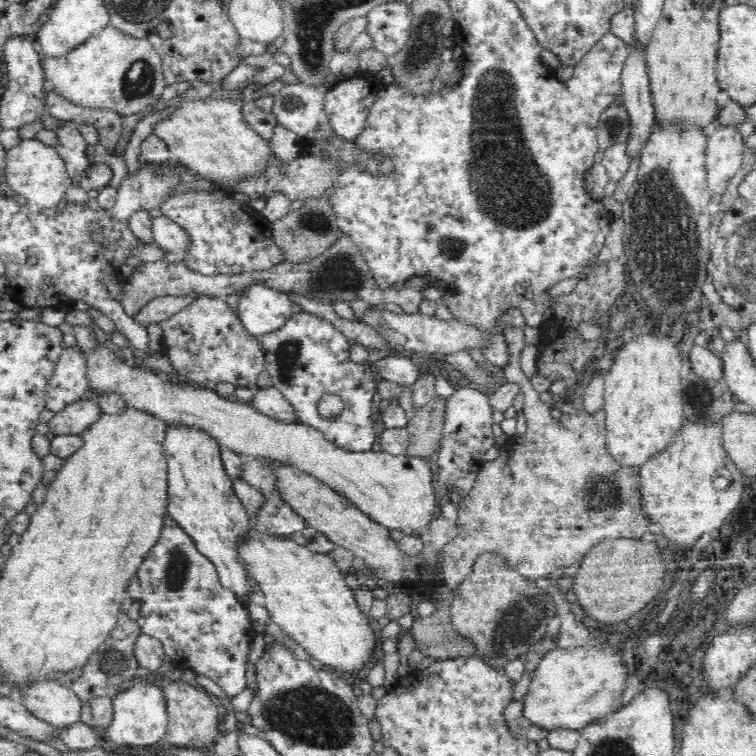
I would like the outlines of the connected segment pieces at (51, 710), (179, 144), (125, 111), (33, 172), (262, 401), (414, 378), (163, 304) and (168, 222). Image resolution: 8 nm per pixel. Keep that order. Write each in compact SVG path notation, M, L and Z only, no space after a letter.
M58 680L32 684L18 699L38 719L61 729L82 720L83 700Z
M198 98L178 100L170 116L154 124L153 135L170 149L171 161L180 161L205 178L235 183L244 176L260 174L272 152L270 141L258 135L244 120L240 98Z
M111 25L62 56L43 55L42 59L45 80L56 94L74 104L110 108L122 116L138 114L157 103L168 85L162 59L150 40L128 36Z
M22 138L18 145L7 150L4 175L6 184L3 187L7 192L24 196L28 204L39 210L48 212L55 212L57 210L57 205L63 204L66 190L68 190L68 186L70 186L75 179L68 173L65 160L60 157L58 149L53 145L47 145L44 141L40 141L36 138Z
M272 388L258 389L254 392L252 407L262 415L269 416L285 423L296 423L297 416L292 405L282 395L282 392Z
M388 356L370 366L372 372L375 370L375 374L380 374L384 380L409 386L414 385L423 374L418 364L408 357Z
M202 293L159 296L150 300L138 314L134 314L132 317L140 325L159 324L160 321L170 318L200 297L202 297Z
M162 214L152 218L152 232L154 242L166 252L190 252L192 248L192 235L186 232L186 228L181 227L170 217Z

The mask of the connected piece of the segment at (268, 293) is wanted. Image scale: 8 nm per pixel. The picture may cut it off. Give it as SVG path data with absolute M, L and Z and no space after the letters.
M252 284L241 291L238 316L250 334L261 338L284 326L292 316L292 305L287 294L262 284Z

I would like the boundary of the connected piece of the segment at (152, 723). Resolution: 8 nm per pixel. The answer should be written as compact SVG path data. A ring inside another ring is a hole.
M138 681L124 691L114 694L113 722L106 728L106 744L150 746L163 738L167 732L168 705L164 696L162 682Z

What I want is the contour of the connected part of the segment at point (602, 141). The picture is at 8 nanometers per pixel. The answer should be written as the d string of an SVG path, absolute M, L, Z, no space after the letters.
M614 101L602 114L597 124L597 141L604 150L630 138L630 115L622 101Z

